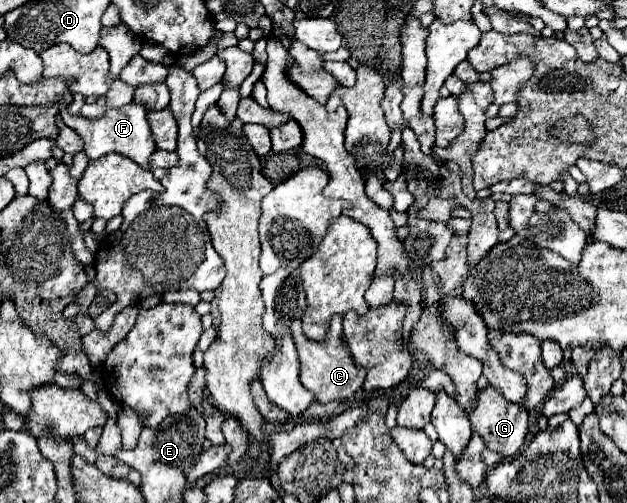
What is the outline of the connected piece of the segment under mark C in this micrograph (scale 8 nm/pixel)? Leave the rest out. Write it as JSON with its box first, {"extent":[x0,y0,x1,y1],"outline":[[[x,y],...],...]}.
{"extent":[291,316,365,404],"outline":[[[333,316],[331,318],[329,332],[327,332],[325,340],[321,340],[321,342],[309,340],[303,334],[301,320],[295,320],[291,324],[291,332],[293,332],[293,338],[295,338],[297,352],[299,352],[299,362],[301,362],[299,380],[301,380],[301,384],[307,390],[311,390],[315,394],[315,400],[317,402],[327,404],[327,402],[333,402],[333,400],[349,400],[349,398],[353,398],[353,394],[357,390],[361,390],[363,380],[365,380],[365,370],[363,370],[361,364],[355,362],[355,358],[351,356],[349,346],[345,344],[341,316]]]}

